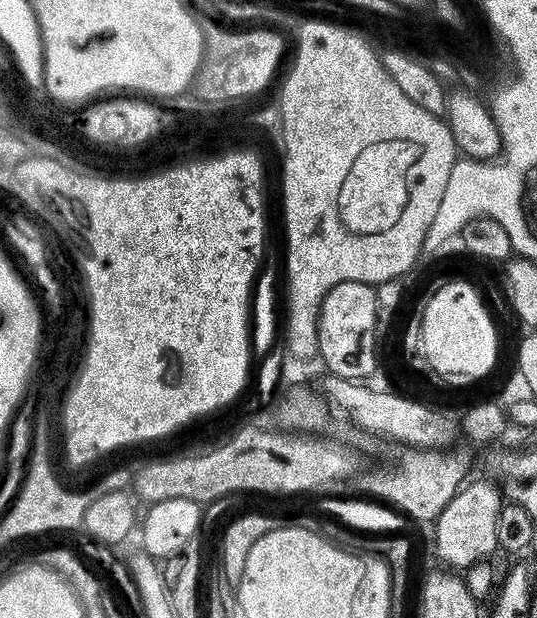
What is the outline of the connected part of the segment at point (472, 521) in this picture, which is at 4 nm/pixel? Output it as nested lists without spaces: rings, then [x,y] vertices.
[[[467,480],[433,522],[434,549],[446,564],[443,566],[451,570],[465,571],[478,560],[493,558],[493,553],[499,552],[496,523],[500,519],[504,494],[493,480],[490,481]]]

